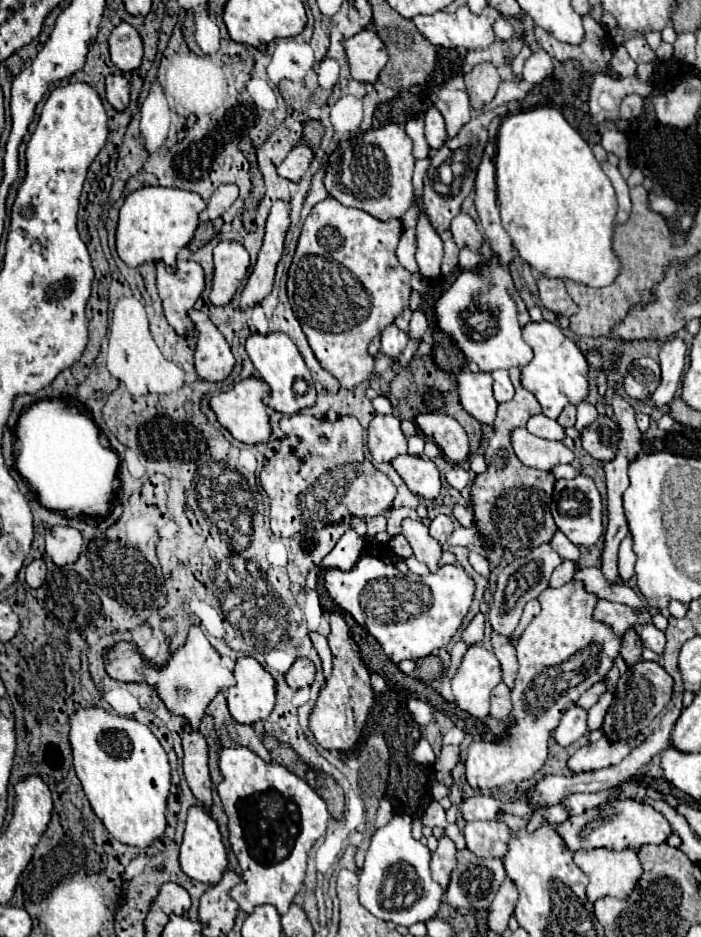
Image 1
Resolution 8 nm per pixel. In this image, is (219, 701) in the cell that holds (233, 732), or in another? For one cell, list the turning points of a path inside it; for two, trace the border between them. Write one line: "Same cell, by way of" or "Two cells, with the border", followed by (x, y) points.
Same cell, by way of (227, 717)

